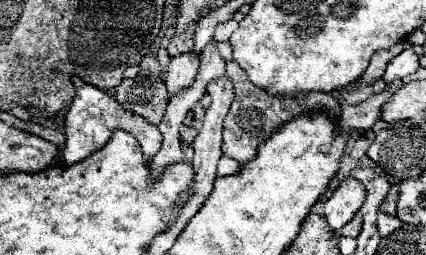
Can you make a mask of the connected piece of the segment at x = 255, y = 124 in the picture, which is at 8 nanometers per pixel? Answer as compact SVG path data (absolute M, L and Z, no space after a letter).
M226 62L226 75L233 82L234 99L241 100L241 106L231 106L229 116L225 116L223 122L223 154L231 156L237 162L247 162L257 154L257 146L267 140L279 126L293 120L295 116L323 110L329 116L339 116L341 106L333 94L321 94L321 92L297 92L297 94L269 94L257 88L249 82L247 74L243 72L237 62Z

